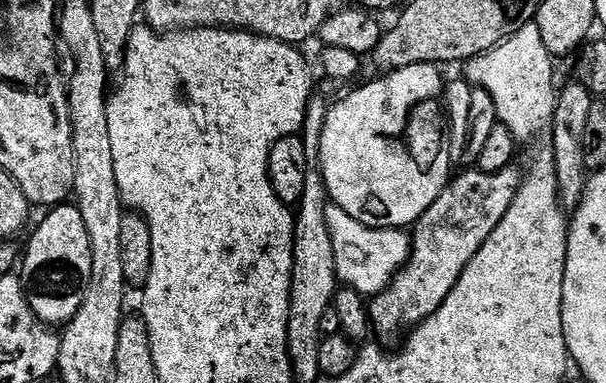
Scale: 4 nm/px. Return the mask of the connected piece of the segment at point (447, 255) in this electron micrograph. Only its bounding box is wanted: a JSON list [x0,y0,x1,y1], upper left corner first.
[368,167,523,346]

